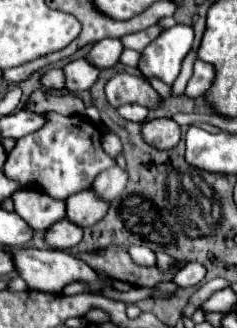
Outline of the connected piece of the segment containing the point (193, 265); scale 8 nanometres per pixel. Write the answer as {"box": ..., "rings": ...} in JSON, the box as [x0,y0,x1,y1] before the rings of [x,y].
{"box":[173,262,205,288],"rings":[[[189,262],[179,268],[179,272],[173,276],[173,282],[179,288],[189,288],[189,286],[197,286],[203,278],[205,278],[205,266],[197,262]]]}

